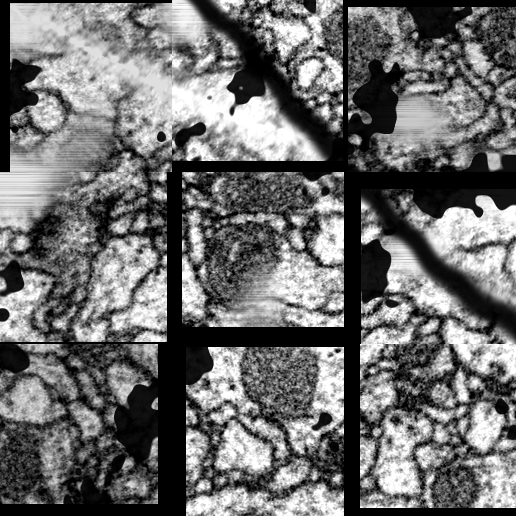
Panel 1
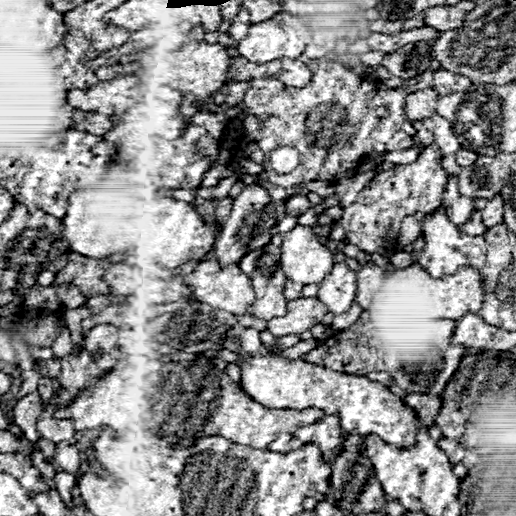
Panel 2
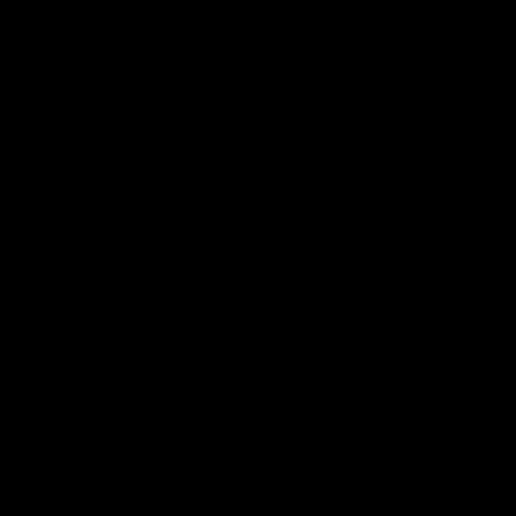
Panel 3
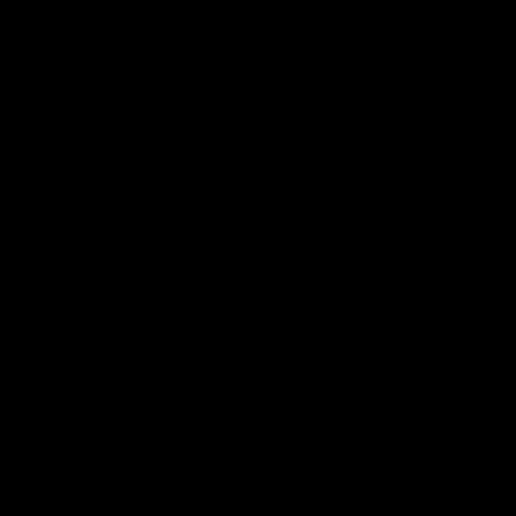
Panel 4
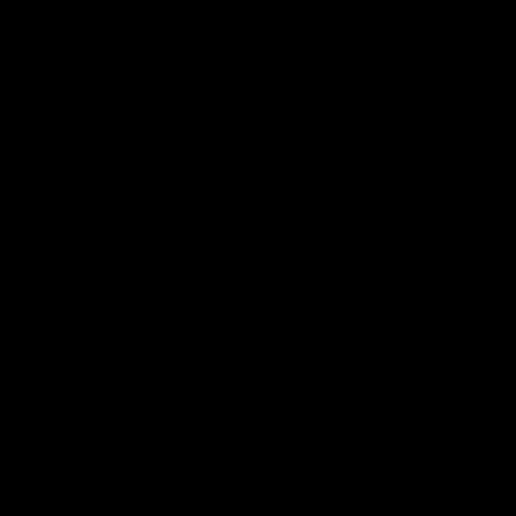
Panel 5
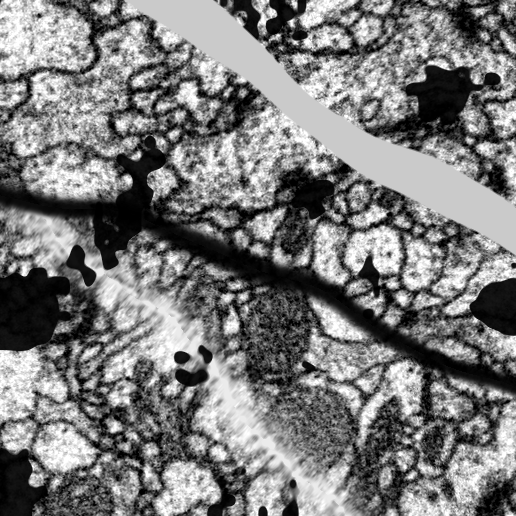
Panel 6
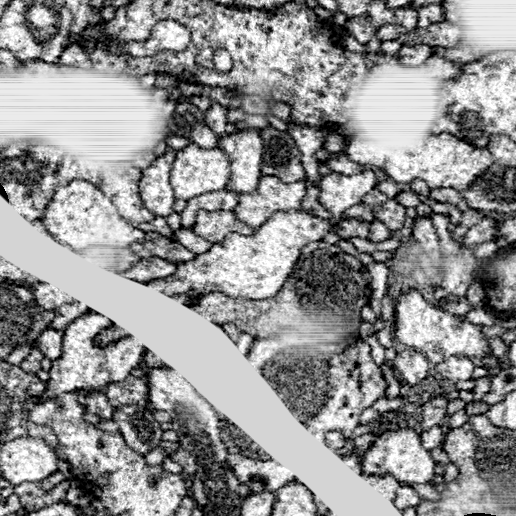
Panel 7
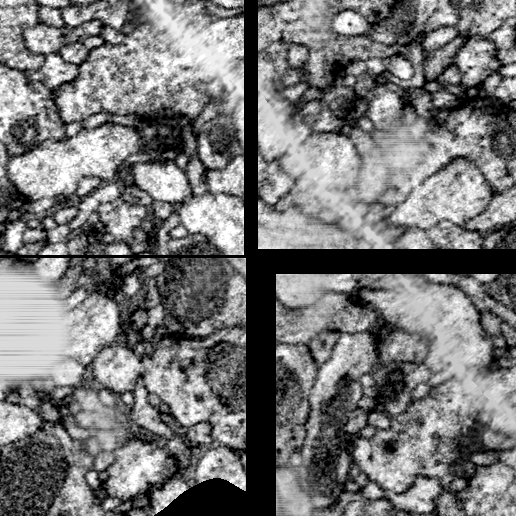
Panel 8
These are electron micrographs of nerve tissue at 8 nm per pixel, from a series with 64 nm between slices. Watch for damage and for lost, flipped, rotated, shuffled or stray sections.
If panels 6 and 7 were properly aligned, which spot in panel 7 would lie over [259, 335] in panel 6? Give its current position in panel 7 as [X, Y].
[344, 299]

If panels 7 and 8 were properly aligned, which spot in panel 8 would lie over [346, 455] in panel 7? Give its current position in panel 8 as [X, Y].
[191, 448]

